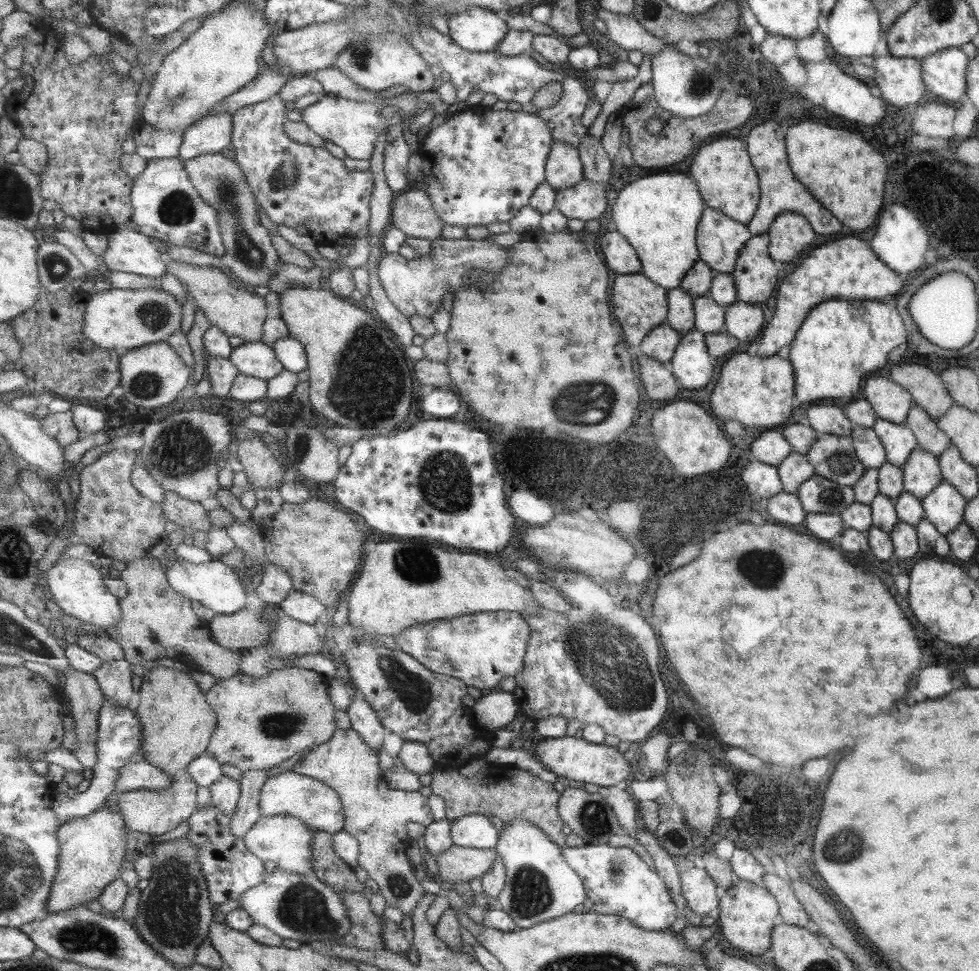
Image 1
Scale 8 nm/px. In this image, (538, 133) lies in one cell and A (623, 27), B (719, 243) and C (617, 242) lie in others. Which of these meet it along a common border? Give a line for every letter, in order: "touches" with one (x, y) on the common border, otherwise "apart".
A: apart
B: apart
C: apart

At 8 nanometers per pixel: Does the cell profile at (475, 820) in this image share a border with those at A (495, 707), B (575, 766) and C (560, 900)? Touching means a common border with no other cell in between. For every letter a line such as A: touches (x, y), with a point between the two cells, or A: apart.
A: apart
B: apart
C: touches (498, 840)

